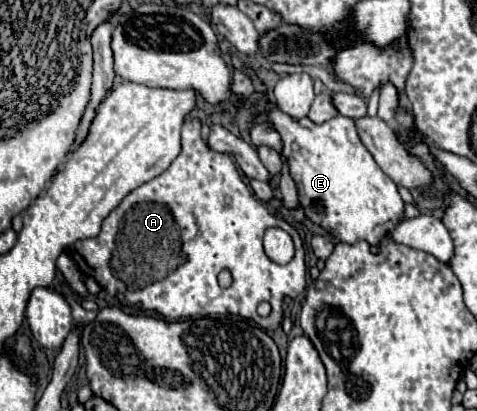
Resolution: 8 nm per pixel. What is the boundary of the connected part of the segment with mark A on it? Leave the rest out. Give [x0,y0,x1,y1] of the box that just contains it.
[65,118,307,330]

